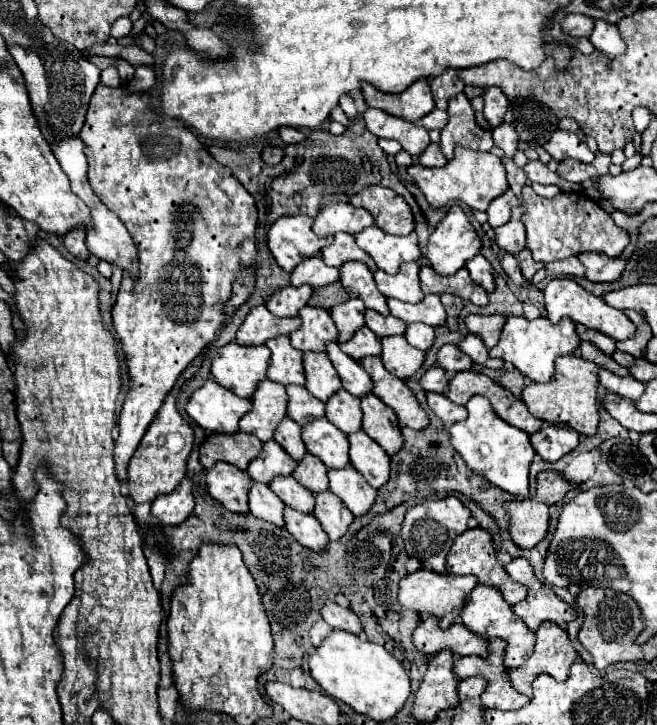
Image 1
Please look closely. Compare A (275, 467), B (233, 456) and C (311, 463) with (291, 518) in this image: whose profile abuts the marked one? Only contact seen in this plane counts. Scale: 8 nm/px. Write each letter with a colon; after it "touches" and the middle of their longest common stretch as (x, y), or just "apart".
A: apart
B: apart
C: apart

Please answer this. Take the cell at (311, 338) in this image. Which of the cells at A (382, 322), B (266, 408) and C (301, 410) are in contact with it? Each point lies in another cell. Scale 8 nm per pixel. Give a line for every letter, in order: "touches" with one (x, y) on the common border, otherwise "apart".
A: apart
B: apart
C: apart

